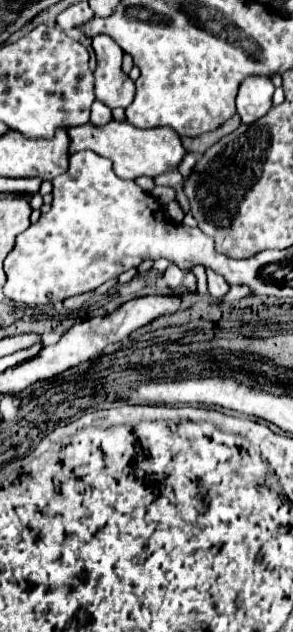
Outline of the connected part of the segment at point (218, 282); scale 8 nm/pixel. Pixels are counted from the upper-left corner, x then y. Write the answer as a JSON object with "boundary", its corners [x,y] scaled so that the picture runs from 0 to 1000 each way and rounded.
{"boundary":[[[703,429],[703,432],[710,432],[710,457],[717,457],[717,467],[724,470],[765,470],[785,460],[778,448],[751,435],[737,435],[730,429]]]}

